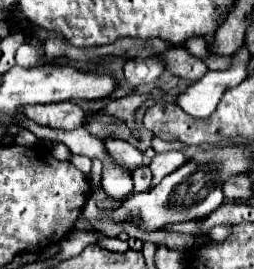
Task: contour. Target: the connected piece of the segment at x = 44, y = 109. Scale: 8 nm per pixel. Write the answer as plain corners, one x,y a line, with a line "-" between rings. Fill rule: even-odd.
71,101
47,103
47,105
29,105
23,109
23,113
39,125
59,129
59,131
77,129
85,119
83,109

